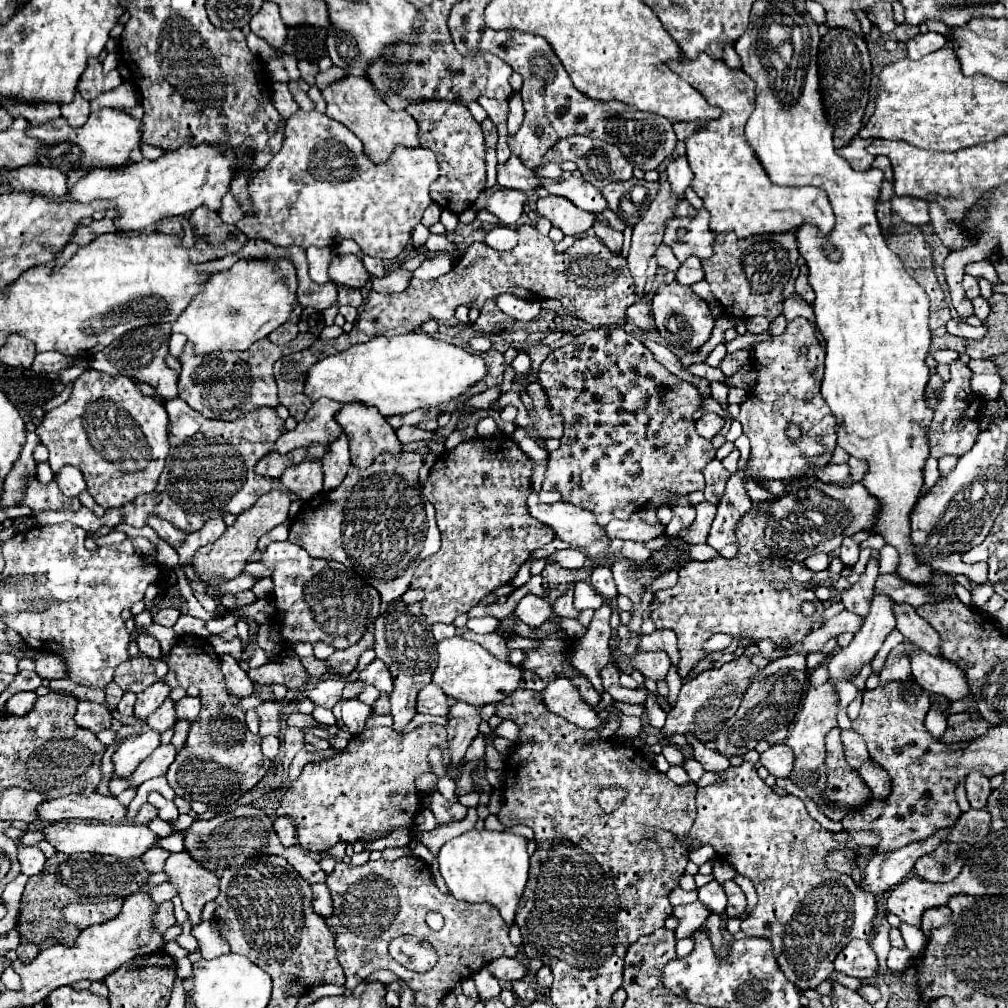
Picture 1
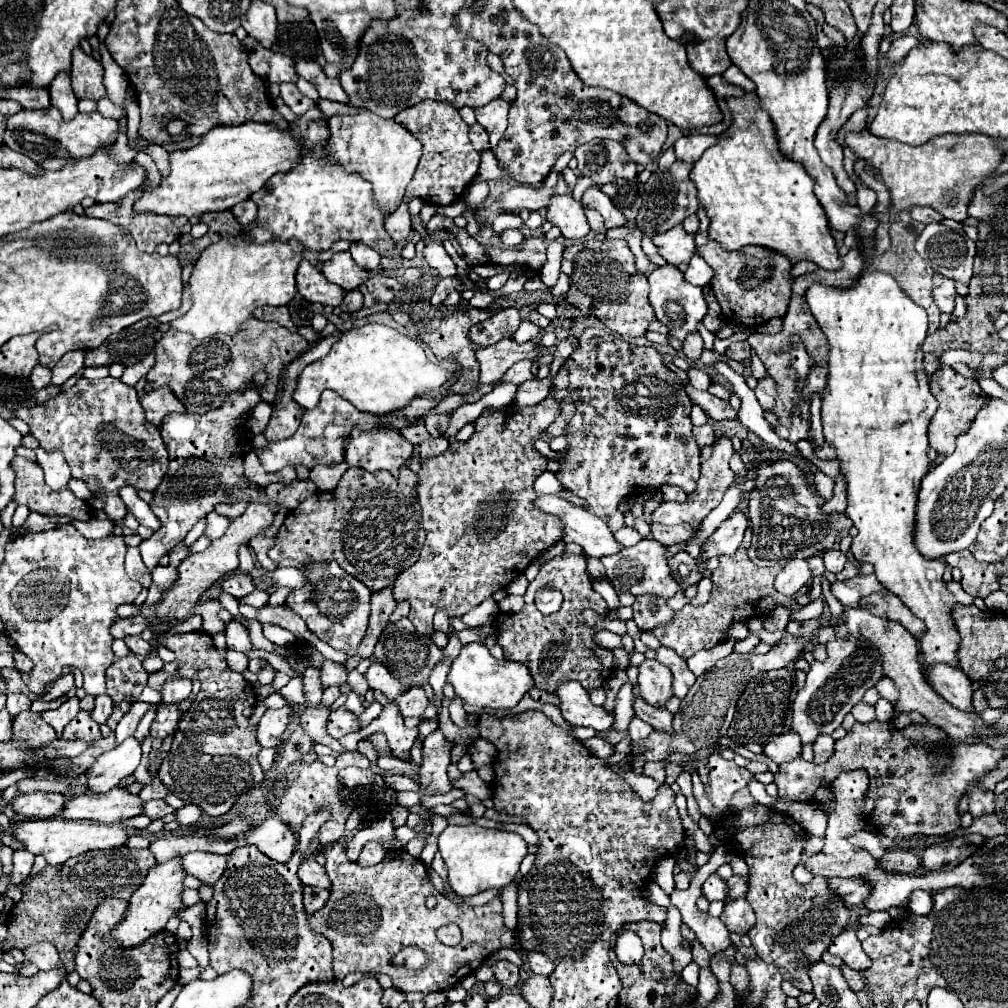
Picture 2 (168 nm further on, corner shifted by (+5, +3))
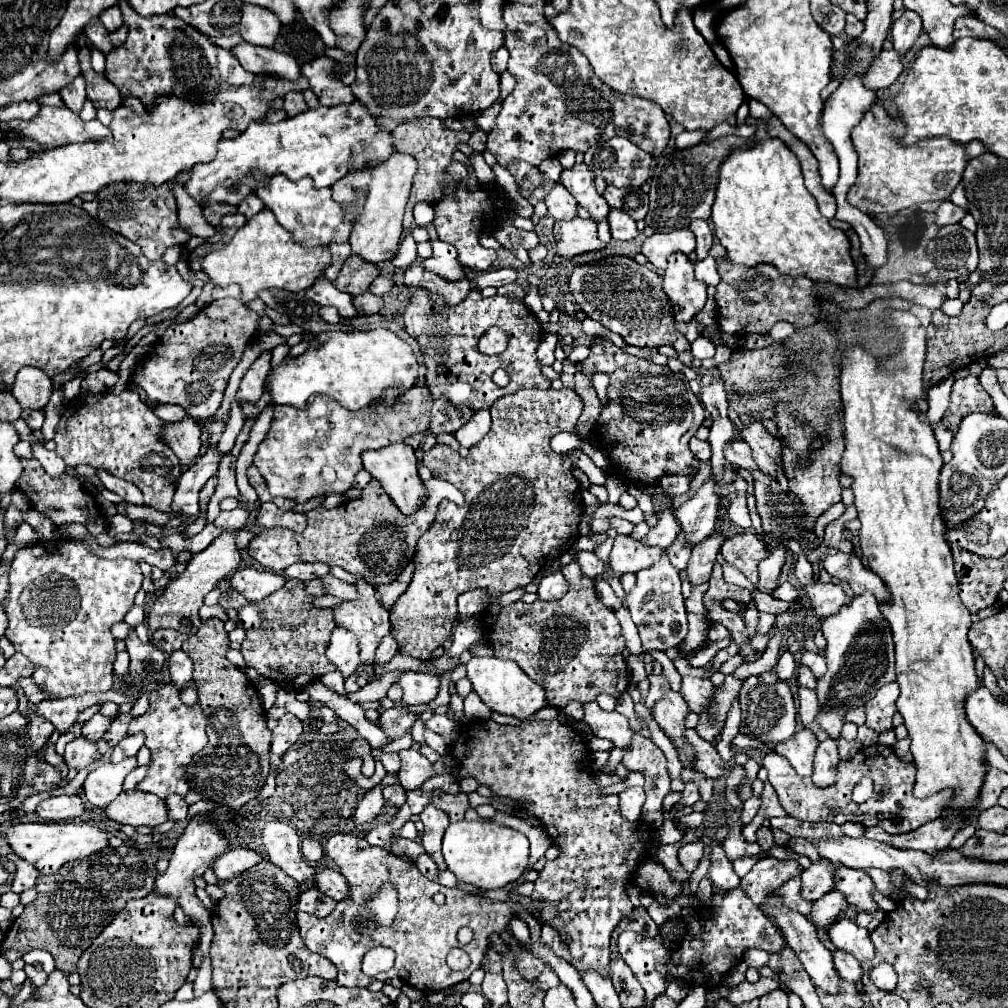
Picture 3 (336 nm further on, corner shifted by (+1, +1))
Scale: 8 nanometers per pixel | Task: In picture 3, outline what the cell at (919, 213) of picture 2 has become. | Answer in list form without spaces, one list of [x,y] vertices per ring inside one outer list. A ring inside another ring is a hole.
[[[942,202],[936,210],[936,224],[938,226],[946,226],[946,224],[958,224],[962,218],[966,216],[966,212],[962,208],[958,208],[952,202]]]

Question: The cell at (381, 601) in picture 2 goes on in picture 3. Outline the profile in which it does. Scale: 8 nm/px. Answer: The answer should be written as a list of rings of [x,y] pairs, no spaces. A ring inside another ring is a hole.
[[[410,562],[394,582],[390,582],[390,584],[386,584],[386,586],[378,586],[378,588],[376,588],[376,590],[378,590],[378,594],[380,594],[380,604],[382,604],[384,608],[390,608],[390,606],[398,600],[398,596],[408,588],[410,578],[412,578],[412,572],[414,572],[414,564]]]

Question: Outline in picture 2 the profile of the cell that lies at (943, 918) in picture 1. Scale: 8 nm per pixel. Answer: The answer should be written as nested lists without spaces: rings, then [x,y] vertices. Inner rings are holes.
[[[914,890],[908,898],[908,908],[918,916],[926,916],[932,910],[932,896],[924,890]]]

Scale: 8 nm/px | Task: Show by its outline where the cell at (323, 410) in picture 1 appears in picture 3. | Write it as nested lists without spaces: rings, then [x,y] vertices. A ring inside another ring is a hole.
[[[414,386],[406,394],[402,394],[400,400],[394,402],[392,406],[386,404],[386,410],[380,406],[380,408],[350,412],[328,396],[312,398],[306,410],[298,410],[292,406],[276,406],[272,426],[270,426],[266,438],[260,442],[258,452],[254,454],[254,466],[264,476],[272,496],[284,496],[284,498],[292,498],[296,502],[306,502],[316,494],[346,492],[354,480],[354,474],[358,470],[362,470],[360,454],[364,450],[370,450],[370,448],[378,450],[392,442],[402,442],[404,438],[412,436],[414,432],[428,430],[428,414],[430,414],[432,402],[434,402],[434,398],[430,396],[426,386]]]

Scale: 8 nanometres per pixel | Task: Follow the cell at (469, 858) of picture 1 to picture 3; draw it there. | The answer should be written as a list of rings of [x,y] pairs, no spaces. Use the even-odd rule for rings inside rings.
[[[460,820],[446,828],[442,854],[446,866],[456,874],[460,882],[474,884],[480,890],[496,890],[508,886],[510,882],[516,882],[522,876],[524,868],[528,866],[528,838],[512,828],[498,826],[490,820]]]

